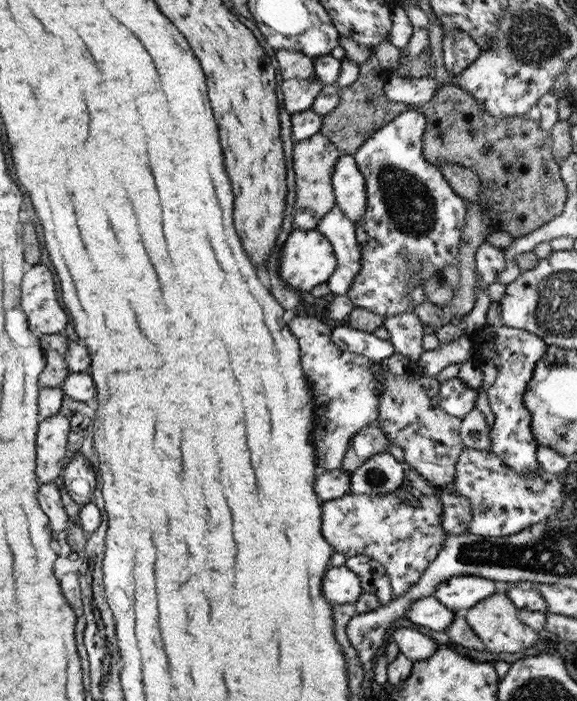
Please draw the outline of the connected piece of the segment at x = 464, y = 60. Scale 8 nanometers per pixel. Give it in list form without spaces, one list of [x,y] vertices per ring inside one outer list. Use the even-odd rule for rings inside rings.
[[[457,28],[443,34],[441,46],[443,66],[450,74],[459,74],[480,53],[479,45],[469,34]]]

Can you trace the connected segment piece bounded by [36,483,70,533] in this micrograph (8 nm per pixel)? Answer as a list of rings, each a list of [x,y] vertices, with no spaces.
[[[41,483],[36,492],[36,499],[39,508],[48,518],[51,531],[59,533],[69,527],[70,522],[65,514],[61,498],[59,498],[59,489],[57,487],[51,483]]]

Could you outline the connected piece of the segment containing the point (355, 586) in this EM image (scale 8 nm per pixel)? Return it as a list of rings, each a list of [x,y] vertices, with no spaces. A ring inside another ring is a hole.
[[[345,566],[328,567],[321,580],[321,594],[330,604],[353,605],[364,592],[359,578]]]

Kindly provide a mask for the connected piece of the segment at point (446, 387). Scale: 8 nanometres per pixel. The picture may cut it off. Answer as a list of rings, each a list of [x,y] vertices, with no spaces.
[[[457,378],[438,384],[439,406],[449,416],[463,418],[474,408],[477,390],[465,386]]]

